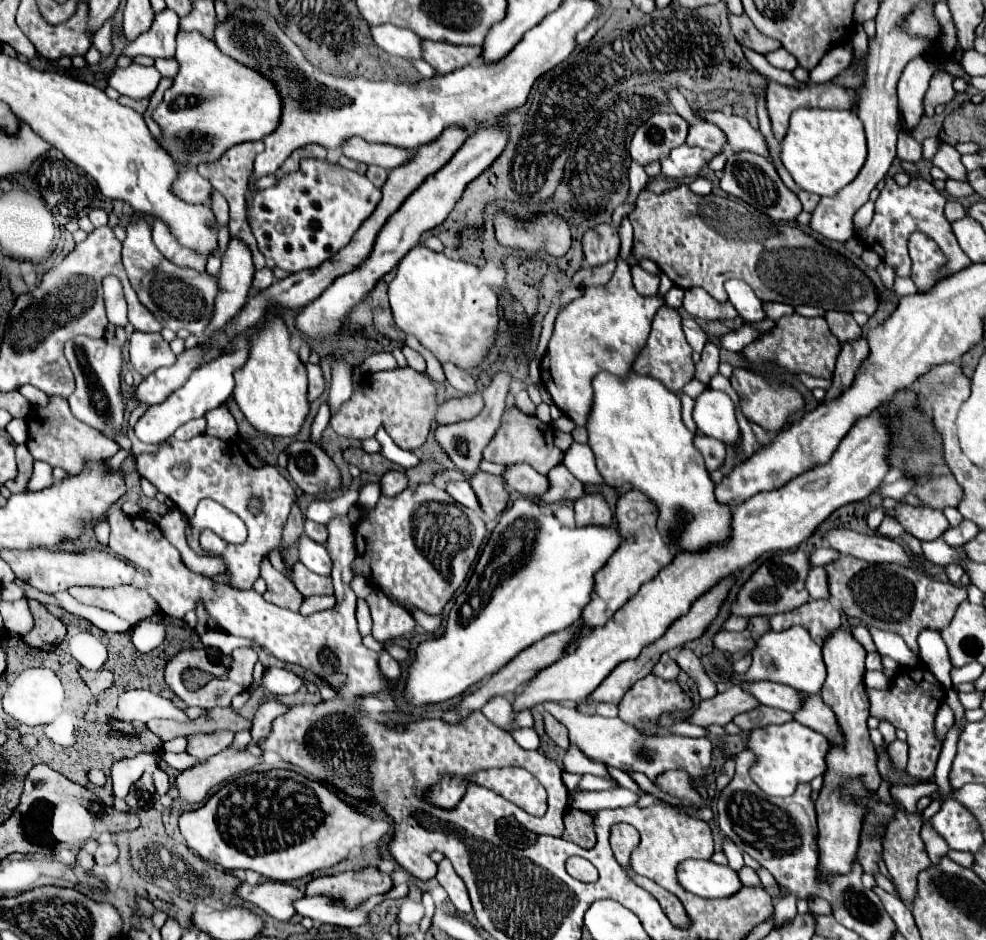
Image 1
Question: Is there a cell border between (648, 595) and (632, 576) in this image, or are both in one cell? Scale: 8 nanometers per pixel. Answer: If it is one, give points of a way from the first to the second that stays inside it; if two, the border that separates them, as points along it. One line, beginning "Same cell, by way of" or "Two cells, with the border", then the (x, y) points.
Two cells, with the border (614, 616), (616, 611), (619, 611), (636, 595), (640, 587), (644, 586), (644, 583), (654, 579), (660, 572), (660, 569), (663, 569), (672, 562)

